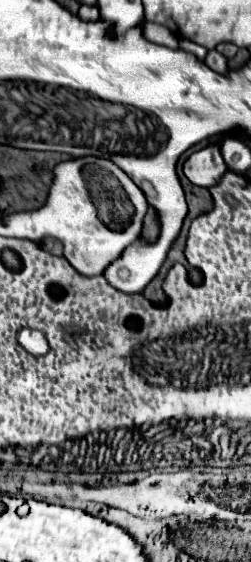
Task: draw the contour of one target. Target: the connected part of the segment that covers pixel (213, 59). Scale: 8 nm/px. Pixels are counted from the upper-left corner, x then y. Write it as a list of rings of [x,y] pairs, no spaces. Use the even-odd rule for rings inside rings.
[[[210,51],[208,55],[206,55],[206,65],[208,67],[212,67],[216,73],[220,73],[220,75],[226,75],[228,73],[228,63],[226,63],[226,57],[224,55],[220,55],[218,51]]]

